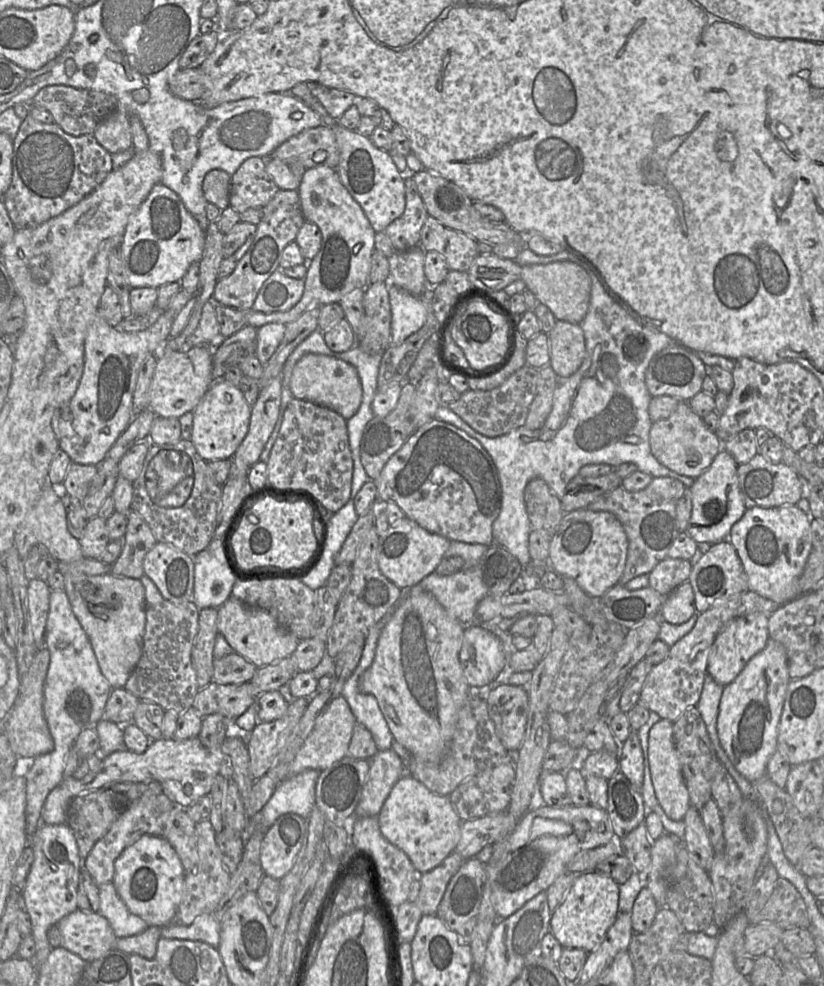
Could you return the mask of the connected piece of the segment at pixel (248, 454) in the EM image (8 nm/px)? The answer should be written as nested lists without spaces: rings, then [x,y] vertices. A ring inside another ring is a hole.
[[[281,374],[273,378],[270,383],[260,390],[257,401],[251,406],[249,429],[243,441],[232,457],[229,477],[247,477],[249,469],[260,461],[261,452],[268,441],[276,421],[281,405],[282,382]]]

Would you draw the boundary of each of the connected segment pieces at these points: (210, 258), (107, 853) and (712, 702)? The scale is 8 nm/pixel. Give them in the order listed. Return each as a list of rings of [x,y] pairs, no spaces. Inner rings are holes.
[[[216,221],[209,222],[205,232],[205,245],[202,258],[199,261],[199,282],[195,295],[195,306],[191,315],[177,337],[169,337],[164,343],[164,351],[179,351],[186,339],[196,330],[201,319],[203,305],[207,301],[214,301],[213,293],[218,281],[218,270],[223,256],[224,233],[218,227]]]
[[[146,792],[126,813],[111,825],[107,834],[98,840],[88,857],[84,860],[84,866],[98,886],[113,882],[115,861],[127,847],[134,844],[141,836],[162,836],[164,822],[171,814],[175,804],[178,803],[172,801],[163,792]]]
[[[706,674],[697,708],[706,724],[714,750],[722,750],[717,732],[717,719],[720,701],[725,686],[717,683],[710,674]]]

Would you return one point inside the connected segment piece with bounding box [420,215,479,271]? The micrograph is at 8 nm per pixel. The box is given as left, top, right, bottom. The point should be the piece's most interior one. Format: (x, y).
(460, 250)

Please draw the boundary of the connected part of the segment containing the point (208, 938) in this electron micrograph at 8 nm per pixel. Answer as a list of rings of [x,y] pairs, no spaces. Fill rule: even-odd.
[[[201,914],[190,925],[170,923],[161,930],[161,937],[200,941],[218,949],[220,945],[221,922],[212,914]]]

